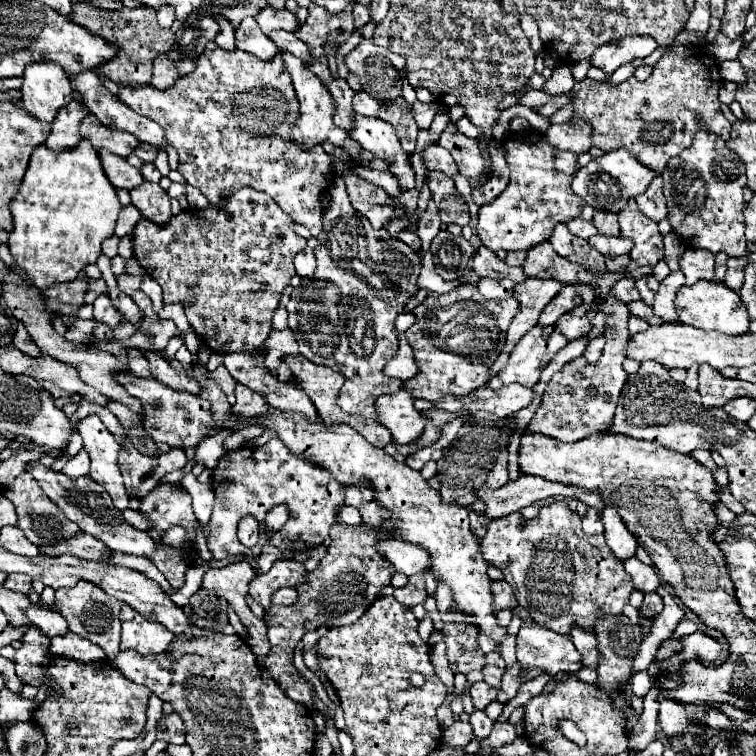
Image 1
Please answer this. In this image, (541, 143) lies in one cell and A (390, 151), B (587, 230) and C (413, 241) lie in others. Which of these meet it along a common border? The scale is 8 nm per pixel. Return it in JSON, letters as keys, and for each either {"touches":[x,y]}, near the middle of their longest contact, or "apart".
{"A":"apart","B":{"touches":[578,217]},"C":"apart"}

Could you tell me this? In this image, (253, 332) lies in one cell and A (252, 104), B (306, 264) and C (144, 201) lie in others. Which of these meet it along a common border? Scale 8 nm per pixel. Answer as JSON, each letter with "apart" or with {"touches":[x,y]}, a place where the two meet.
{"A":{"touches":[266,194]},"B":{"touches":[294,257]},"C":{"touches":[156,221]}}

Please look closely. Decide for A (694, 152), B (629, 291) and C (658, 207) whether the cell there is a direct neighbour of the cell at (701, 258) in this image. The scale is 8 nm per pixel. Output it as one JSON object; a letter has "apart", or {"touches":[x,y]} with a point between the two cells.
{"A":{"touches":[701,248]},"B":"apart","C":"apart"}

